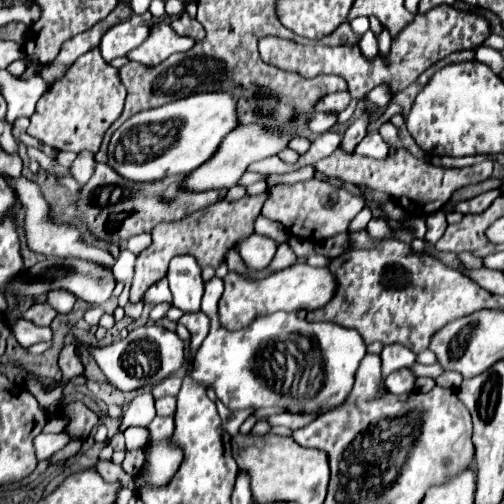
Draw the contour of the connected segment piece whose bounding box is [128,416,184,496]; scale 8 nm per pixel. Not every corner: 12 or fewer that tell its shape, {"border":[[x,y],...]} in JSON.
{"border":[[174,418],[148,426],[146,464],[128,488],[162,488],[182,464]]}

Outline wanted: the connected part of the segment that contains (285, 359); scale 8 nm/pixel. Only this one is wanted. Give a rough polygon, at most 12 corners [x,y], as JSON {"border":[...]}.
{"border":[[276,312],[210,332],[196,382],[230,410],[334,408],[366,344],[356,330]]}

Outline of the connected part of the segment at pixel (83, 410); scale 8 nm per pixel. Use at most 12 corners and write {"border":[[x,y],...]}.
{"border":[[82,402],[62,406],[72,440],[86,438],[98,416]]}

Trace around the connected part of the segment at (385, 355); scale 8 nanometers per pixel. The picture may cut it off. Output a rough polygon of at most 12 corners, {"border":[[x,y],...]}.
{"border":[[400,344],[384,346],[380,352],[382,381],[379,395],[385,394],[384,380],[394,370],[412,366],[416,354]]}

